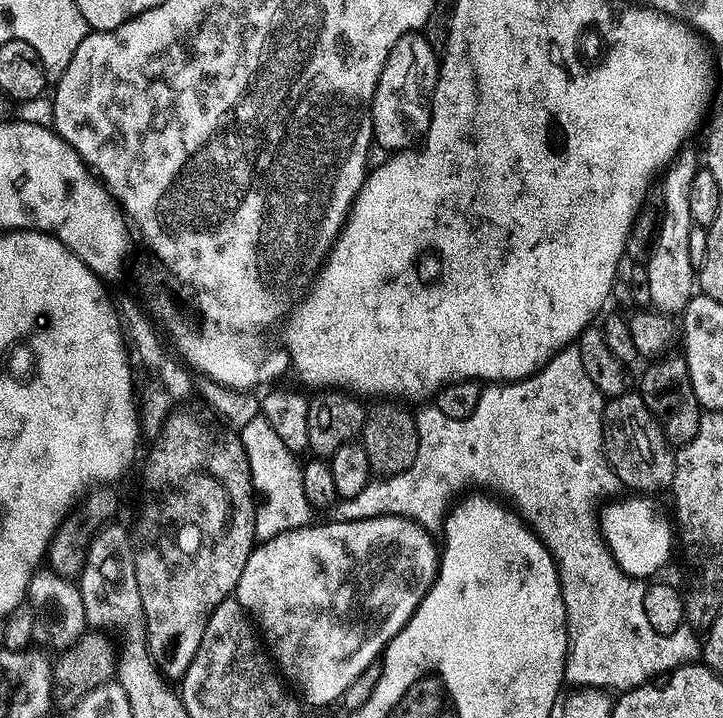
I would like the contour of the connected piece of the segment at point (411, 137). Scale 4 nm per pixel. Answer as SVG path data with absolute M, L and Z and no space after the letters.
M419 31L408 32L398 42L394 42L394 50L386 58L382 66L382 74L378 78L378 86L372 99L372 139L375 143L389 150L408 150L413 147L416 139L423 137L432 121L432 106L438 92L440 65L438 52L430 46L427 35Z

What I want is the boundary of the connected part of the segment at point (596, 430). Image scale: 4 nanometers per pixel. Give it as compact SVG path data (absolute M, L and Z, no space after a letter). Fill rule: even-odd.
M569 346L562 349L556 357L540 371L528 376L525 380L513 380L511 382L492 382L487 386L481 387L478 406L474 406L474 414L470 418L446 418L442 410L434 406L424 406L421 412L415 413L416 429L418 430L418 458L414 458L414 466L397 476L390 476L376 482L370 482L362 494L358 494L353 500L340 500L338 509L339 519L342 520L369 520L379 516L404 516L407 520L413 520L416 524L421 524L428 532L439 533L444 527L444 522L448 518L450 509L453 507L454 499L452 496L459 497L469 490L487 490L497 497L503 498L518 513L521 520L535 532L536 537L548 548L548 553L556 561L556 573L560 575L560 589L562 598L566 606L566 618L568 619L568 656L564 659L564 678L572 686L589 686L592 688L602 688L605 690L627 690L636 688L639 684L647 684L657 678L663 677L683 664L695 664L702 656L702 640L691 627L685 626L677 630L674 634L658 634L654 626L650 626L650 618L646 618L644 609L644 589L646 587L643 579L632 576L620 568L609 541L602 531L601 512L603 500L611 501L617 495L616 491L621 491L622 485L617 478L614 469L608 465L608 455L604 452L604 405L606 397L604 393L590 382L590 374L586 374L585 367L582 366L582 354L579 347Z

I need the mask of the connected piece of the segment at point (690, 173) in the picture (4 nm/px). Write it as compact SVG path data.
M677 156L663 173L664 200L662 199L660 233L652 247L652 256L646 262L651 307L665 314L683 313L698 288L698 272L690 262L690 230L693 226L690 214L690 182L694 182L698 163L696 164L694 157L686 156Z

